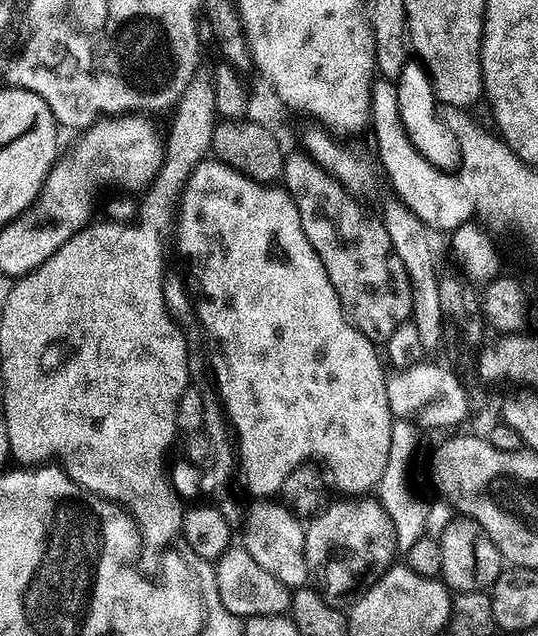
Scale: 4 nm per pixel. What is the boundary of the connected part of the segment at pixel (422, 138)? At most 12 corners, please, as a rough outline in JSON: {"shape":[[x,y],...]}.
{"shape":[[406,61],[395,85],[414,148],[456,171],[460,143],[440,119],[426,69]]}

